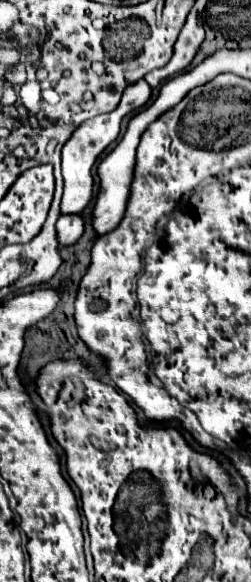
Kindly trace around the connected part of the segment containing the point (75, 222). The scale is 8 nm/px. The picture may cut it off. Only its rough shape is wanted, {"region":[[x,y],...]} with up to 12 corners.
{"region":[[80,214],[56,222],[60,246],[74,244],[84,232]]}

